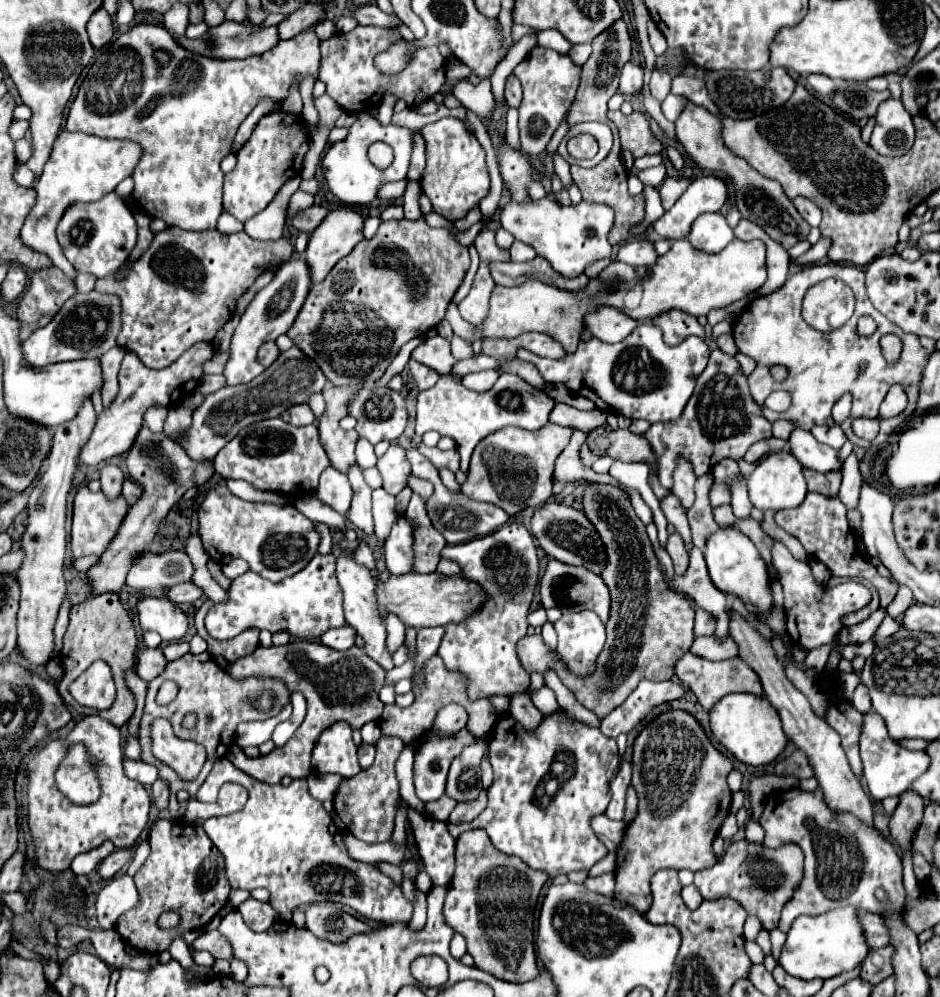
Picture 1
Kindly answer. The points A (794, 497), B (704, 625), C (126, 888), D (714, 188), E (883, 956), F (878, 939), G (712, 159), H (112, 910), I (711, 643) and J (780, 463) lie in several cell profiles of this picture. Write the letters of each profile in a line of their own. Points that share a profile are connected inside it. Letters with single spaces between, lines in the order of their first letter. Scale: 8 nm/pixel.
A J
B
C H
D
E
F
G
I

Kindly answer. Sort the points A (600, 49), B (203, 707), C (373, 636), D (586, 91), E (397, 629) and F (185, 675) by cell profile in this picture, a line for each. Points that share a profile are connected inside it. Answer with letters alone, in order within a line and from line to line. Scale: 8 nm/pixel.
A D
B F
C
E

